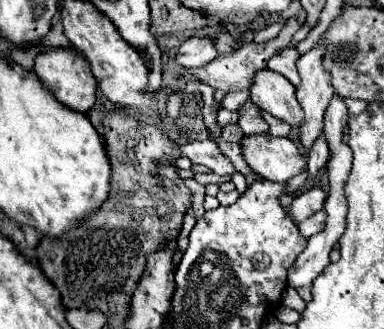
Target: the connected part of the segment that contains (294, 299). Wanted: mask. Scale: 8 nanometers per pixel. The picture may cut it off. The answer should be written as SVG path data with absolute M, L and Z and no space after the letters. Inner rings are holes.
M288 285L286 291L284 291L284 295L282 295L282 305L292 307L292 309L295 309L298 313L302 313L304 307L306 307L306 302L300 297L297 291L294 291L294 289Z

